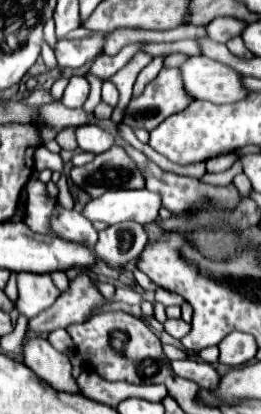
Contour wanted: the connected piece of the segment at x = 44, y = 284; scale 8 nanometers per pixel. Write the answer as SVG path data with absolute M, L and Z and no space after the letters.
M19 273L17 275L17 285L19 285L19 299L17 299L17 309L21 315L27 319L39 315L47 307L51 307L57 297L61 295L57 287L53 287L53 281L49 275L29 275L29 273Z

